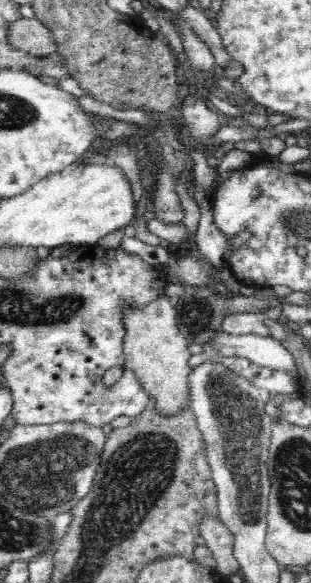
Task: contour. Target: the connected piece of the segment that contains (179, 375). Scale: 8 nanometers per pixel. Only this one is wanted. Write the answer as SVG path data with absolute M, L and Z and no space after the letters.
M164 294L155 301L148 303L145 307L129 306L124 309L123 322L126 329L124 337L124 355L126 358L126 368L135 372L139 381L147 394L156 400L158 411L163 416L175 416L183 406L188 406L189 402L189 374L192 372L189 368L188 343L180 334L177 324L177 310L169 303L170 299Z

